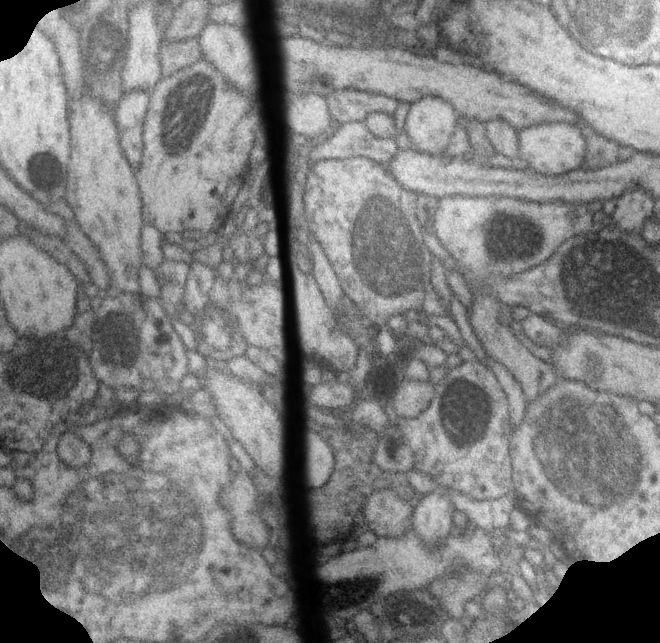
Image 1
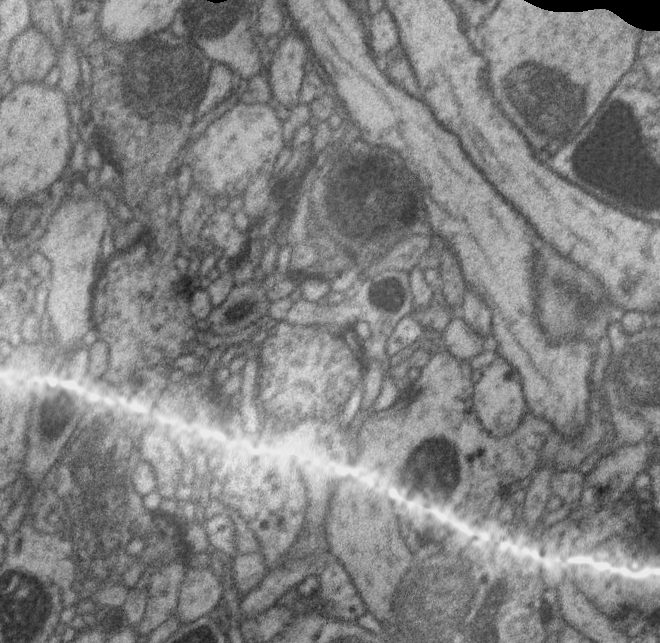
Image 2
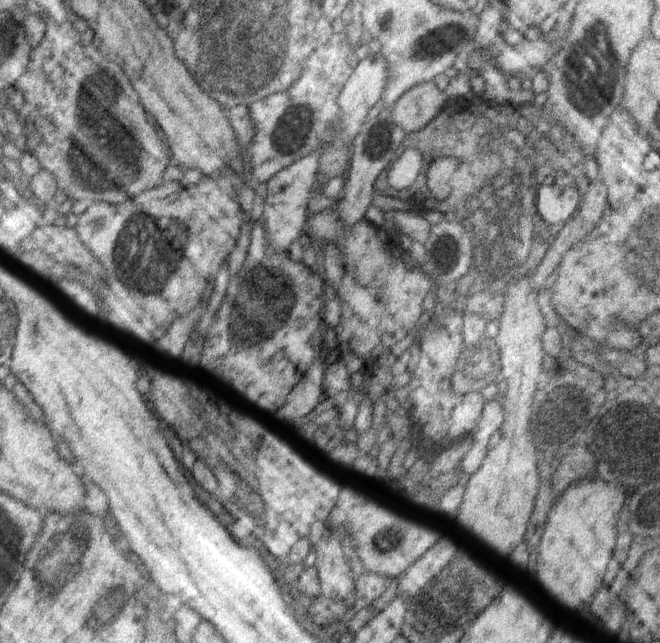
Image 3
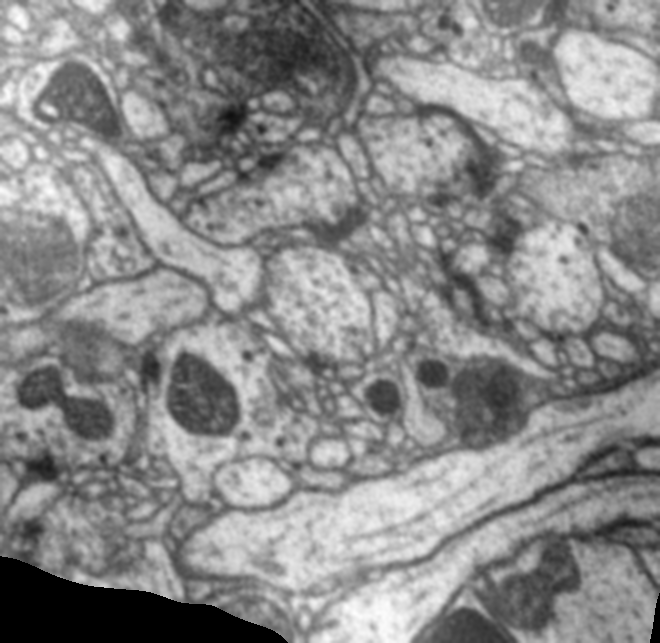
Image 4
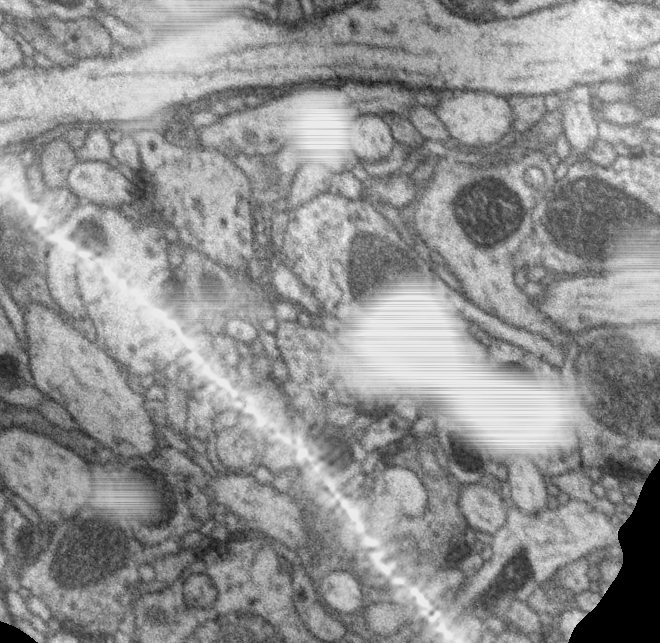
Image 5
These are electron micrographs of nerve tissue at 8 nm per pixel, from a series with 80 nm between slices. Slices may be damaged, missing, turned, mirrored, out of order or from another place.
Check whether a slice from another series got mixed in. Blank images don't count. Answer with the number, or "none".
none

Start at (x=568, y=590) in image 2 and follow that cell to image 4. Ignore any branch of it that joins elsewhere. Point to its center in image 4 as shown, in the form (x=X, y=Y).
(x=29, y=503)

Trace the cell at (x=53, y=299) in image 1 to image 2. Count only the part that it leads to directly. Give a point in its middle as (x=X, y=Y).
(x=30, y=146)

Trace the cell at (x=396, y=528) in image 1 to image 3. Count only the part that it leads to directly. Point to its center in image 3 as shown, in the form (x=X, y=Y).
(x=416, y=108)

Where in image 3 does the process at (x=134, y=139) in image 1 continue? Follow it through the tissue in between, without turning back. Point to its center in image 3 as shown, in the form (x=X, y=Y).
(x=435, y=562)

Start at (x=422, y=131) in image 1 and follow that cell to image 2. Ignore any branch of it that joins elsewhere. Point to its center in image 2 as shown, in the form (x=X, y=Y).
(x=462, y=343)

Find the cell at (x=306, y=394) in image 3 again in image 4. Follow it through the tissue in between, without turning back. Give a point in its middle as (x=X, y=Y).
(x=387, y=320)

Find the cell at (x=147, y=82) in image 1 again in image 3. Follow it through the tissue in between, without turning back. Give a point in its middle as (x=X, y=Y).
(x=374, y=638)

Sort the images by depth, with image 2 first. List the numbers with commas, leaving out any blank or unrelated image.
2, 4, 3, 5, 1

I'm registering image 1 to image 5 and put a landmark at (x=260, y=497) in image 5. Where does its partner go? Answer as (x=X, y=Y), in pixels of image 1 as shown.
(x=228, y=383)

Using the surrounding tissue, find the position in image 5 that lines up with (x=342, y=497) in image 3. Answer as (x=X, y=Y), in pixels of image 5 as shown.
(x=150, y=214)

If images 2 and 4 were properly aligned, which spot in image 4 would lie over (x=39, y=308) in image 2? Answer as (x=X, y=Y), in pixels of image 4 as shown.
(x=452, y=55)

